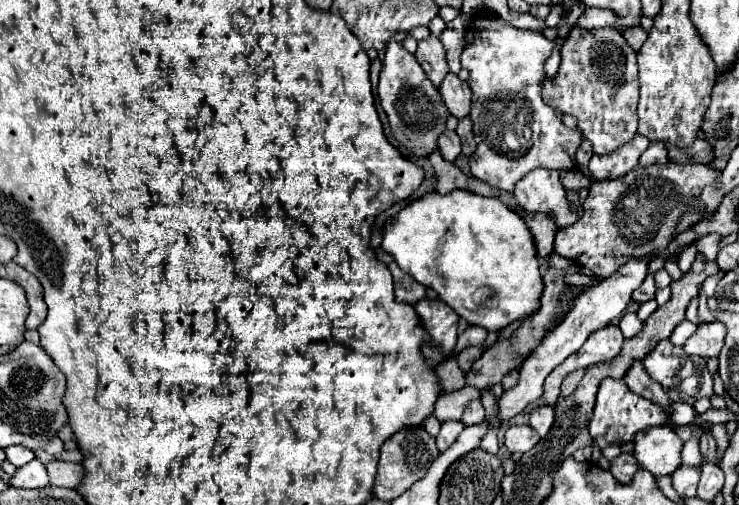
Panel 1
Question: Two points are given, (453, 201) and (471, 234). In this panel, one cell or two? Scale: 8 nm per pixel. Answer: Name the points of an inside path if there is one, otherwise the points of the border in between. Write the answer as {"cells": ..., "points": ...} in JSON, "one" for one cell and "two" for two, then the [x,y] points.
{"cells":"one","points":[[469,235]]}

